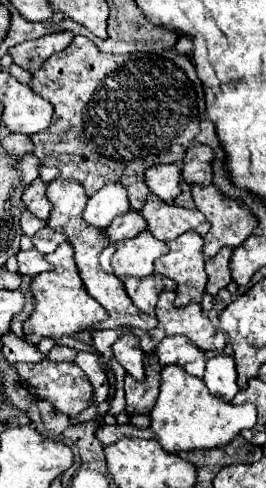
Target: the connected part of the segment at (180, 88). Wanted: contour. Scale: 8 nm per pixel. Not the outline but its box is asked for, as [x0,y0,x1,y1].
[30,36,200,210]

